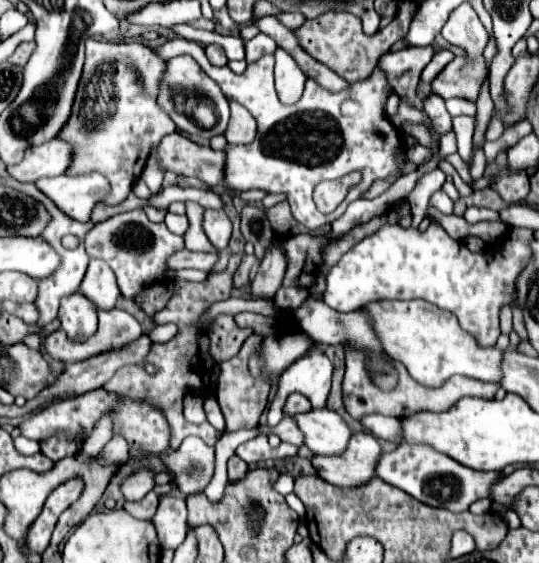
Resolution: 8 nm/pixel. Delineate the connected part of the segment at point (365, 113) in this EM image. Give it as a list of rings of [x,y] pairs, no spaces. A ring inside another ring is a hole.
[[[181,37],[167,41],[159,49],[155,49],[155,53],[163,59],[191,55],[201,65],[201,69],[221,87],[225,97],[237,101],[255,117],[255,141],[249,145],[225,147],[225,183],[235,191],[263,189],[267,193],[283,193],[291,205],[295,219],[301,221],[309,231],[315,231],[325,223],[333,223],[339,215],[345,213],[351,201],[369,191],[373,181],[391,177],[399,179],[399,175],[403,175],[397,165],[397,157],[405,151],[405,145],[401,133],[385,115],[385,101],[391,93],[391,85],[381,67],[375,67],[375,71],[367,79],[355,81],[339,93],[331,93],[319,87],[315,79],[307,79],[299,103],[283,105],[277,99],[273,85],[273,55],[263,55],[261,59],[249,63],[245,73],[235,75],[229,67],[211,65],[199,43]],[[351,171],[361,171],[363,181],[349,191],[349,195],[331,215],[321,215],[317,207],[313,207],[313,189],[321,181],[339,179]]]

